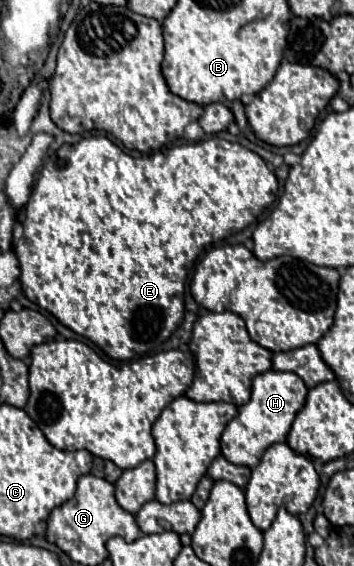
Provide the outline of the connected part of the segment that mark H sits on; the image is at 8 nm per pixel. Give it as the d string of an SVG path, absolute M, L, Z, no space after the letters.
M282 371L260 373L252 381L250 401L238 407L238 415L226 425L222 433L222 455L234 465L256 467L262 453L270 445L286 441L290 425L306 401L306 393L308 389L296 373L282 373Z

